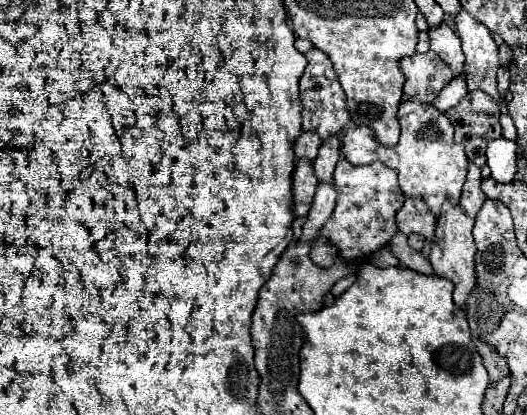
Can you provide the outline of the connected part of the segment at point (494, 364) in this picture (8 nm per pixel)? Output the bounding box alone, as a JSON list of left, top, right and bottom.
[475,339,509,385]

